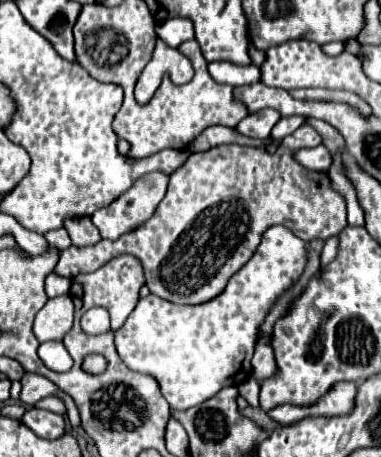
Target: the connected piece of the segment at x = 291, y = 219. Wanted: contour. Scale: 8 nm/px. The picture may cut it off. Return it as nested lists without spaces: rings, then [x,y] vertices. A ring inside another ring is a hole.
[[[303,125],[299,127],[295,133],[291,133],[291,137],[283,137],[277,151],[271,155],[267,153],[265,149],[259,149],[259,147],[249,147],[249,145],[219,145],[219,147],[213,147],[205,153],[193,153],[187,163],[177,169],[171,179],[169,179],[169,189],[167,189],[167,195],[163,197],[163,201],[159,203],[159,207],[155,209],[155,213],[151,215],[151,219],[147,219],[143,225],[139,225],[139,229],[131,231],[131,233],[125,233],[123,237],[119,237],[117,241],[99,241],[97,245],[91,245],[91,247],[69,247],[65,251],[61,251],[61,259],[59,263],[55,265],[55,273],[61,275],[61,277],[77,277],[79,273],[91,273],[91,271],[97,271],[103,263],[107,263],[111,257],[117,257],[121,253],[131,253],[135,255],[137,259],[141,259],[143,263],[143,269],[145,269],[145,277],[147,277],[147,287],[153,295],[165,299],[165,301],[171,301],[171,303],[179,303],[179,305],[201,305],[201,301],[211,301],[217,297],[217,293],[223,293],[223,289],[227,287],[227,281],[253,257],[255,253],[255,247],[259,247],[261,243],[261,237],[263,233],[273,227],[273,225],[285,225],[289,231],[293,231],[299,239],[303,241],[311,241],[311,239],[329,239],[333,235],[337,235],[345,225],[347,225],[347,209],[345,209],[345,197],[341,193],[337,193],[333,187],[331,187],[331,179],[327,173],[319,173],[319,171],[309,171],[305,169],[297,159],[295,159],[295,153],[299,149],[311,149],[311,147],[317,147],[321,143],[321,135],[311,127],[311,125]]]

